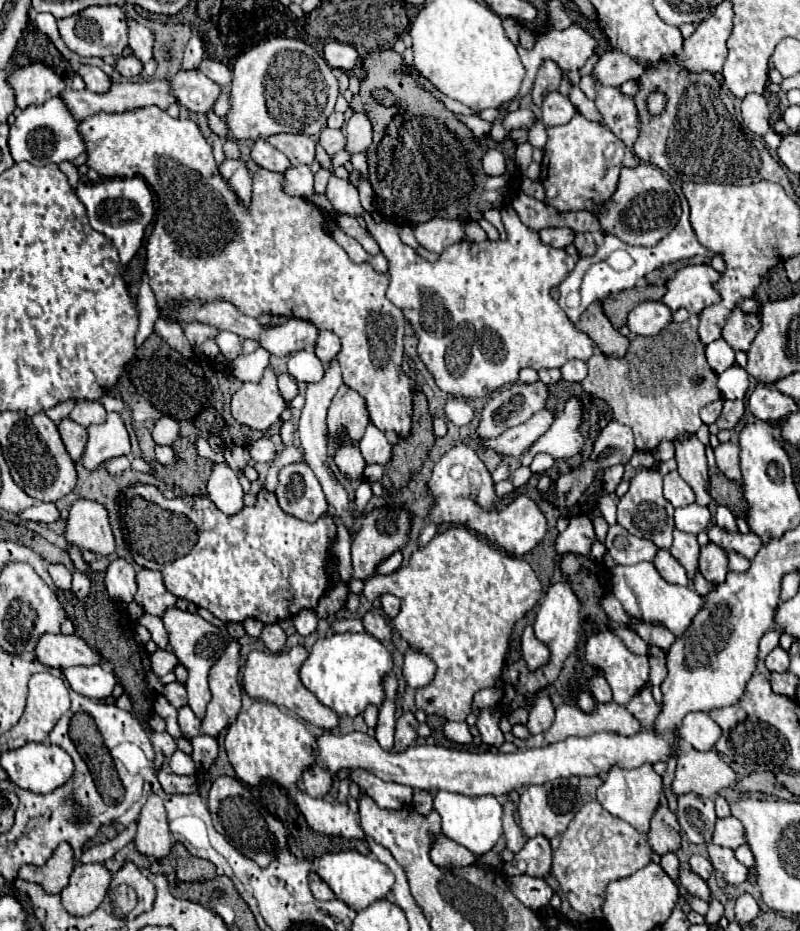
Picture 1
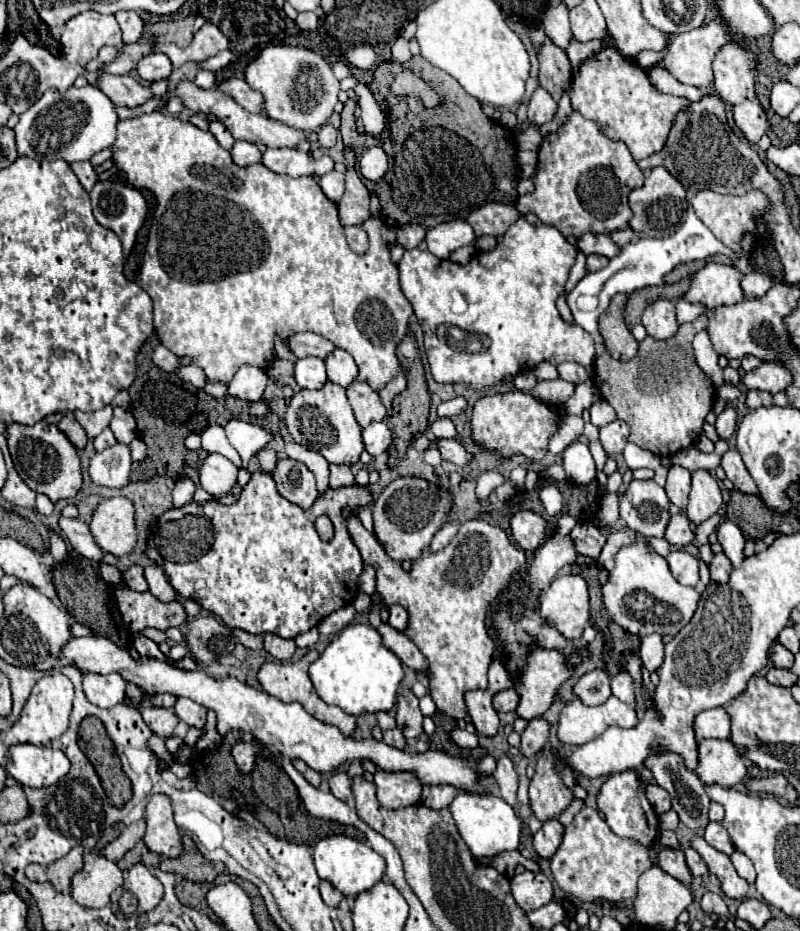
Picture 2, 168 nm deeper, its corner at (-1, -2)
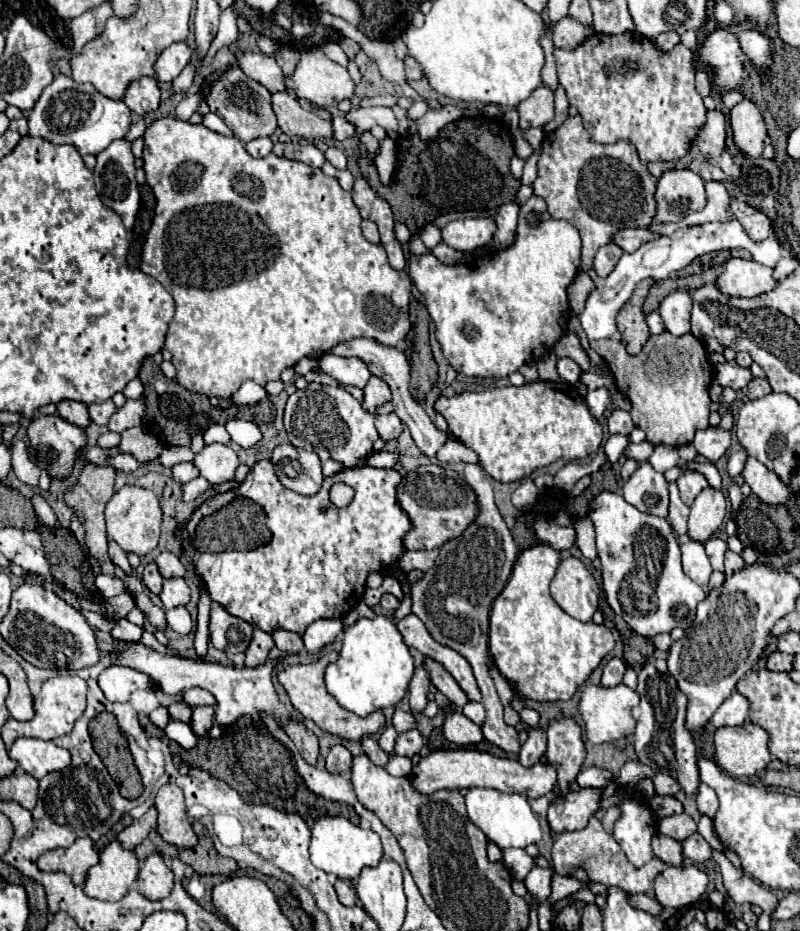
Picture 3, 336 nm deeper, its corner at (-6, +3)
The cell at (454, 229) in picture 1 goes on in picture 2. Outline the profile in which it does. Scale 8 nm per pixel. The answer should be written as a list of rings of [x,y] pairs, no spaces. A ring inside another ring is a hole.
[[[451,220],[443,222],[427,232],[427,244],[429,252],[435,254],[441,260],[447,260],[453,250],[473,244],[475,242],[475,232],[465,220]]]

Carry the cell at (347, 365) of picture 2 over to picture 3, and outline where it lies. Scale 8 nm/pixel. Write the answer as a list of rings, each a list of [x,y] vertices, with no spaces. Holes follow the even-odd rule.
[[[336,355],[320,357],[320,371],[328,373],[342,385],[354,385],[360,389],[372,375],[364,365],[364,361],[360,361],[358,357],[336,357]]]

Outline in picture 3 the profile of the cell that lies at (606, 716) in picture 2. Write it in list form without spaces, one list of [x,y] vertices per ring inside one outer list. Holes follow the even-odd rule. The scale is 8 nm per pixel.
[[[624,683],[616,687],[602,687],[602,685],[588,685],[582,689],[578,713],[584,721],[584,731],[588,741],[592,743],[608,743],[616,741],[622,735],[632,735],[636,727],[636,719],[632,717],[632,709],[638,705],[640,697],[636,691],[628,689]]]

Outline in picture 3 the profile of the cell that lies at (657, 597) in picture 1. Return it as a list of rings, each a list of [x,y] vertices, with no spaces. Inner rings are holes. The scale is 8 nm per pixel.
[[[602,491],[598,497],[594,497],[590,519],[596,529],[598,557],[602,561],[602,589],[612,611],[620,615],[642,637],[670,633],[674,627],[688,629],[696,615],[696,605],[706,597],[706,591],[682,571],[680,547],[668,519],[642,513],[626,503],[622,495],[616,495],[612,491]]]

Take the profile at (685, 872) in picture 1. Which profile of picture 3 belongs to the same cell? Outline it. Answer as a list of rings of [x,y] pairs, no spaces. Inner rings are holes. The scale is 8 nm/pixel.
[[[656,833],[654,839],[652,839],[652,849],[654,849],[654,855],[668,863],[668,865],[674,865],[674,867],[680,867],[682,865],[682,845],[678,841],[674,841],[672,837],[666,837],[666,835],[660,835]]]

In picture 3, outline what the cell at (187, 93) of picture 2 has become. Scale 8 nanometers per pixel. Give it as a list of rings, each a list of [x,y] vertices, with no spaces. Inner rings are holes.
[[[238,65],[230,67],[222,75],[222,79],[212,85],[212,89],[208,93],[208,105],[210,105],[212,113],[216,113],[216,115],[220,115],[224,119],[224,123],[234,131],[234,135],[240,141],[270,137],[278,129],[276,115],[274,115],[274,111],[270,107],[268,89],[264,85],[252,81],[250,77],[246,77]]]

